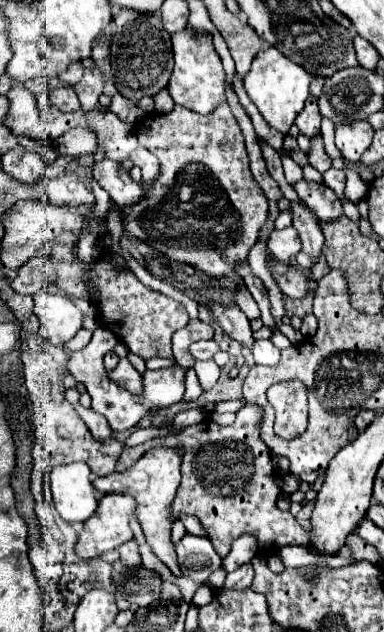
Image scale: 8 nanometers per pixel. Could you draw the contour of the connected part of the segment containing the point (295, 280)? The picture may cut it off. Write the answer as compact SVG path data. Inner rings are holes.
M274 258L274 264L270 266L270 272L274 276L274 280L278 282L280 290L292 298L292 300L304 300L310 294L308 288L308 276L284 262L280 262L278 258Z

